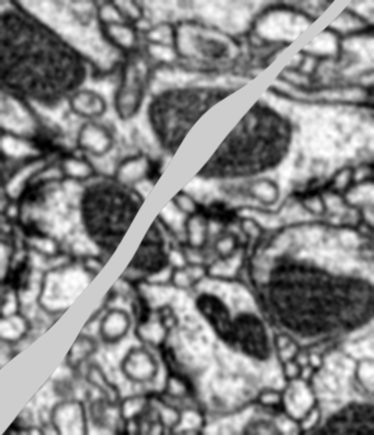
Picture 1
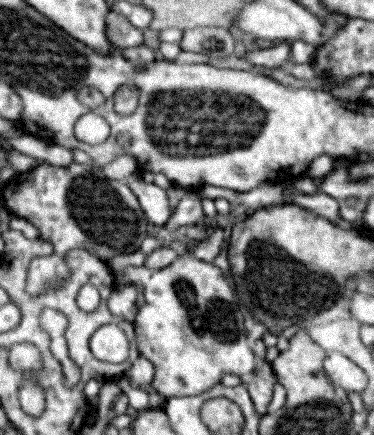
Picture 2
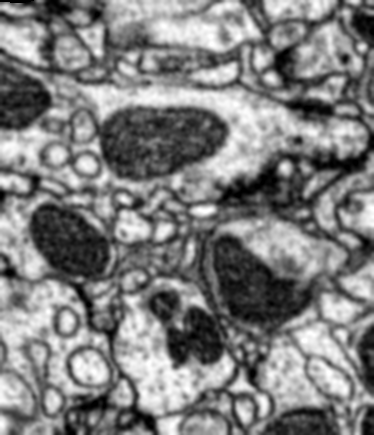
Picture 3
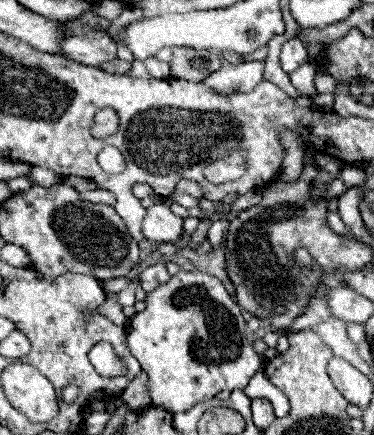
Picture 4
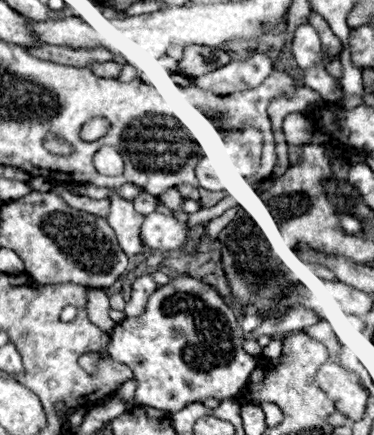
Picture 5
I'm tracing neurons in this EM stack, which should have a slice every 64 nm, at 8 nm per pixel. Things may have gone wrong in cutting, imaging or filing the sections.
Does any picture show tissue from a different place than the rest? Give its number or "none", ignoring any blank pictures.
none

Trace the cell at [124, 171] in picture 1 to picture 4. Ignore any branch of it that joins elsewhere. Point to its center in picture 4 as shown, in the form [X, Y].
[101, 196]

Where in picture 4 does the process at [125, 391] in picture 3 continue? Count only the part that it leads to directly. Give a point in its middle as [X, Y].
[137, 394]

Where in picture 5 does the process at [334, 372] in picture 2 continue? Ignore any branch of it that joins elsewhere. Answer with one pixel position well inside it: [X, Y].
[350, 398]

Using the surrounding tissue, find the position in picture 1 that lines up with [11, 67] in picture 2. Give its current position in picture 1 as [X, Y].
[12, 81]

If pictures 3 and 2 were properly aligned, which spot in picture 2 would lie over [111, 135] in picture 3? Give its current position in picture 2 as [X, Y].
[149, 113]

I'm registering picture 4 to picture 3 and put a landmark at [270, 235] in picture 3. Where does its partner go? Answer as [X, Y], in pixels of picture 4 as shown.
[293, 234]

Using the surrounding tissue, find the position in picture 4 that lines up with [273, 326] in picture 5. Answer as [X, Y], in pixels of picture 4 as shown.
[279, 321]

